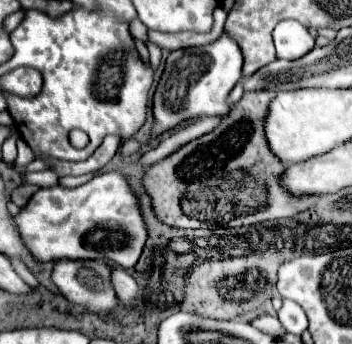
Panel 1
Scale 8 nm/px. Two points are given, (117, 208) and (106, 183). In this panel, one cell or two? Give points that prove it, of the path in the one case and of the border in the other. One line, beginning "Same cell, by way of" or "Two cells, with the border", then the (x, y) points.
Same cell, by way of (116, 188)

